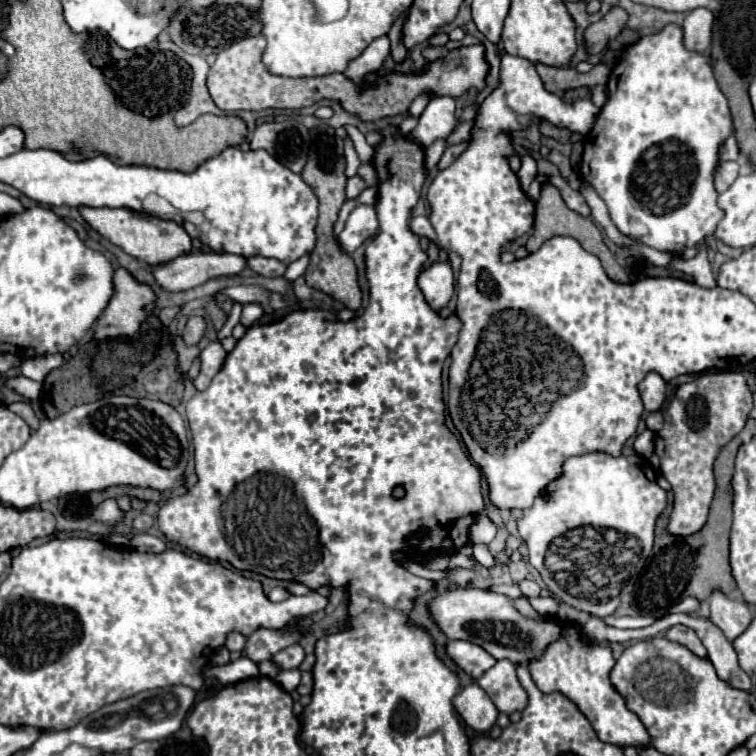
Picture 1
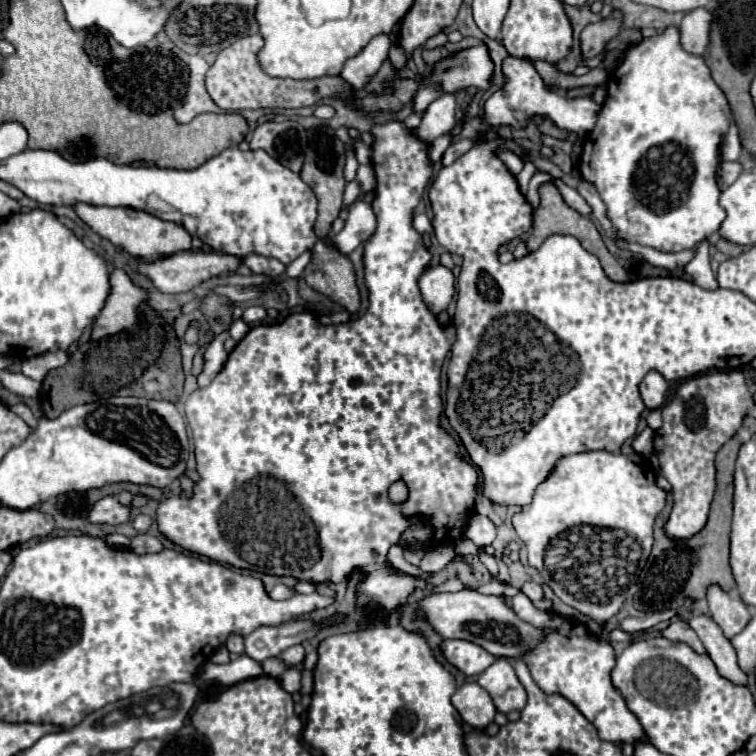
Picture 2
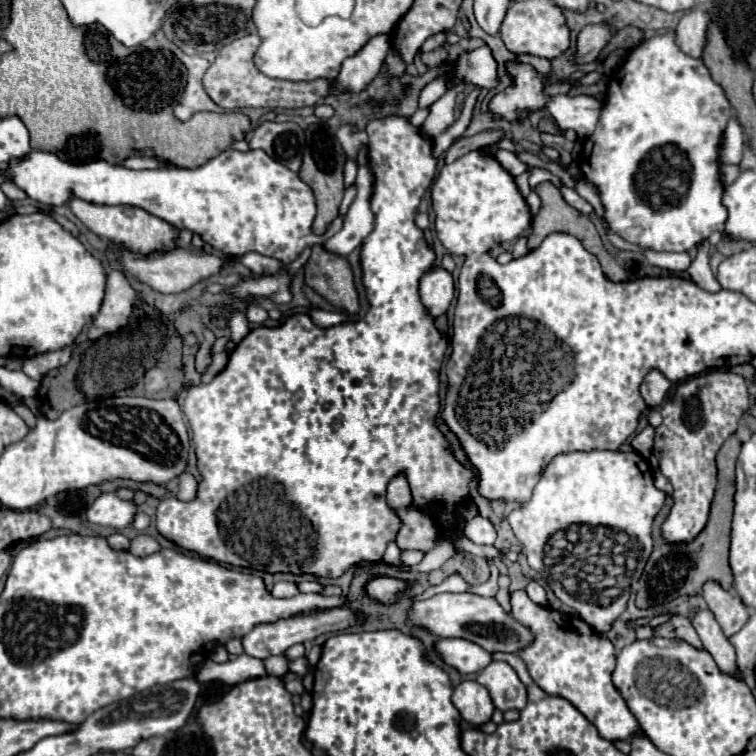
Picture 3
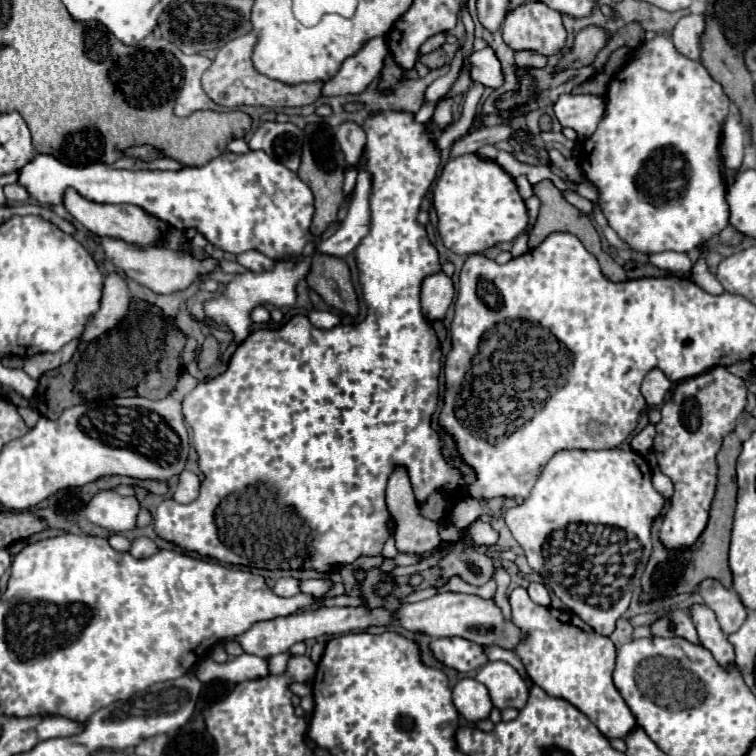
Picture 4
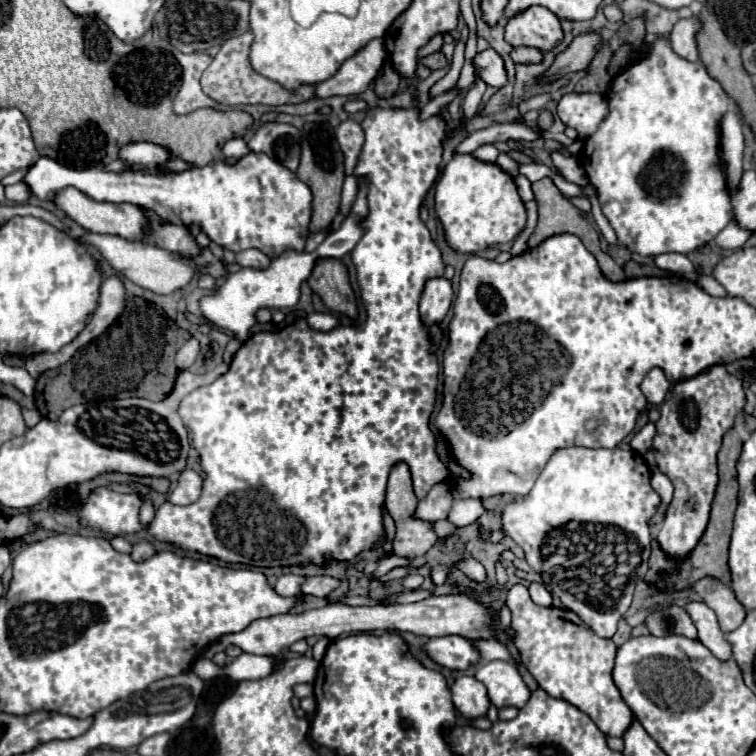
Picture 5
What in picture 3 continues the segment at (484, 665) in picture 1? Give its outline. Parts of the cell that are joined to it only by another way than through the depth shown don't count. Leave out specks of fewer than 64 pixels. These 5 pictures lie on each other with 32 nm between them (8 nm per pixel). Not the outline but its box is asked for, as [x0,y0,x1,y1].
[436,638,492,674]

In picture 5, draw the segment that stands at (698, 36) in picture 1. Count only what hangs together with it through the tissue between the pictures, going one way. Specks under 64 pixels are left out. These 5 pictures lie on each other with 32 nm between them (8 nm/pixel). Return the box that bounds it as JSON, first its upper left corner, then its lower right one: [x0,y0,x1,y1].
[670,16,700,62]

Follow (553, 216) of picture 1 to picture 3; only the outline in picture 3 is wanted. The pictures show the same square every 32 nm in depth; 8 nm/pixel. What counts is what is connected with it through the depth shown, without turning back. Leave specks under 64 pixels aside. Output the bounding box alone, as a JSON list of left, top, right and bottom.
[528,182,628,282]

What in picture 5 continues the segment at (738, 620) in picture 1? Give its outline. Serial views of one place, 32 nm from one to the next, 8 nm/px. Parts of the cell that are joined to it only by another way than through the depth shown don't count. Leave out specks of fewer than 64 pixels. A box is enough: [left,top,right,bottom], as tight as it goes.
[694,578,746,634]

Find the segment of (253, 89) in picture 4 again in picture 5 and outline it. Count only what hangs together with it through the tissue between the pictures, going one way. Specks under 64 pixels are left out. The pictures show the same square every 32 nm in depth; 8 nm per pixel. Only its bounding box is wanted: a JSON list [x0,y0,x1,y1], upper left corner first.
[202,32,316,106]

